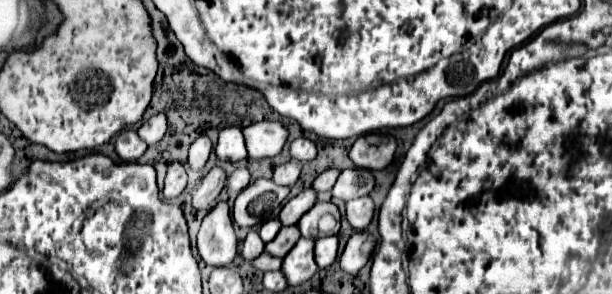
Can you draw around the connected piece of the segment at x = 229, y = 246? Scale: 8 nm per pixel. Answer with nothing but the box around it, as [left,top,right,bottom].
[198,202,236,266]

